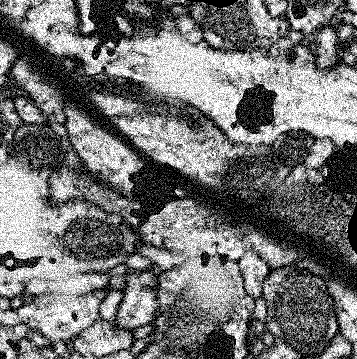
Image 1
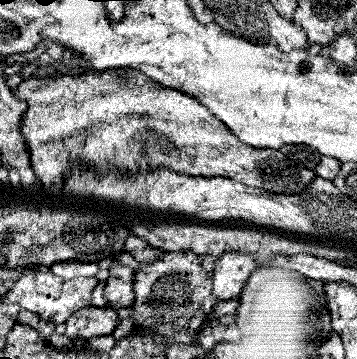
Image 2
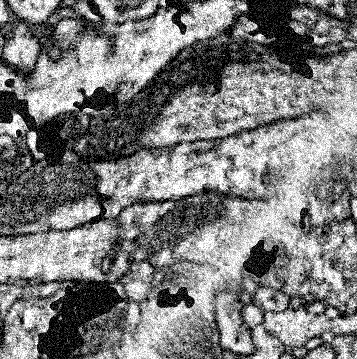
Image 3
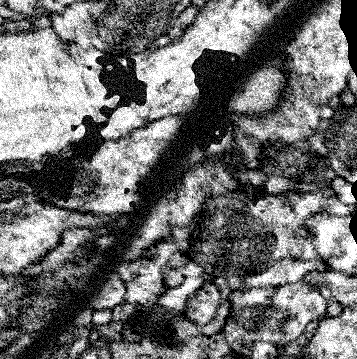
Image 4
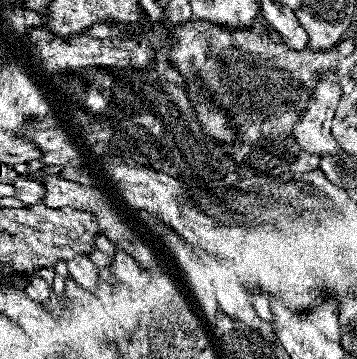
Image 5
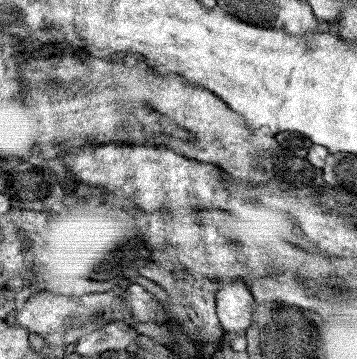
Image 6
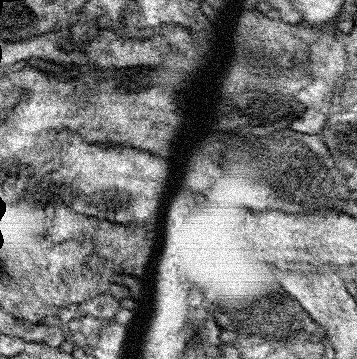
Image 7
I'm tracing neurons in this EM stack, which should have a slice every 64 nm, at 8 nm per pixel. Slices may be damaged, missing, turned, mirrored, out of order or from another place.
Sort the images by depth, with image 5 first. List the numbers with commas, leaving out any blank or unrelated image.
5, 7, 3, 1, 2, 6, 4

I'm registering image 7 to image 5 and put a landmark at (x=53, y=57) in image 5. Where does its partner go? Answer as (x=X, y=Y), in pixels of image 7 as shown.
(x=124, y=56)

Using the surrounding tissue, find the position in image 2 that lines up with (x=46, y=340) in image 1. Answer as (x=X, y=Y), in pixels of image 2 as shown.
(x=37, y=318)

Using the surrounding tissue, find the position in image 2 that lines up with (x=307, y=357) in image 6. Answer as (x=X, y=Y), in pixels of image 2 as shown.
(x=312, y=326)

